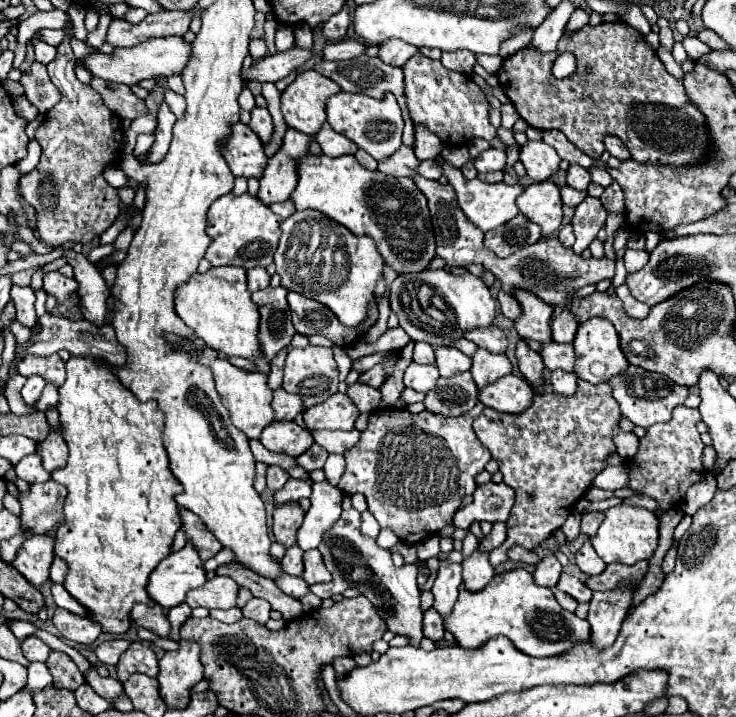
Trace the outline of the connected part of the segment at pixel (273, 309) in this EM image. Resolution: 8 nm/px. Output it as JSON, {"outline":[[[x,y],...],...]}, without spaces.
{"outline":[[[267,286],[255,292],[253,302],[259,306],[261,324],[259,324],[259,340],[263,344],[263,354],[271,360],[281,348],[291,344],[295,328],[291,324],[291,312],[287,304],[287,288],[283,286]]]}

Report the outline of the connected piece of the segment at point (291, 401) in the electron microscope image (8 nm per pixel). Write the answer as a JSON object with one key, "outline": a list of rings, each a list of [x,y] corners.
{"outline":[[[277,388],[273,392],[271,408],[275,412],[275,420],[295,420],[295,416],[303,410],[301,398],[295,394],[283,392],[283,388]]]}

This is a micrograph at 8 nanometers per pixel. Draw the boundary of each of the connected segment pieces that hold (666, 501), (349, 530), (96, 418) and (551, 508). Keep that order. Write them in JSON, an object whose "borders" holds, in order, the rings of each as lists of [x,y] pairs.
{"borders":[[[[679,406],[673,410],[673,418],[665,424],[655,424],[645,430],[645,436],[639,438],[637,454],[625,462],[627,466],[627,488],[633,492],[651,496],[657,500],[657,514],[663,514],[671,508],[677,508],[683,500],[687,490],[703,480],[703,448],[705,444],[699,438],[697,422],[701,420],[697,408]]],[[[351,508],[341,514],[335,528],[327,532],[319,552],[323,554],[327,570],[333,574],[333,580],[327,584],[311,586],[311,592],[319,598],[331,598],[341,594],[347,588],[357,588],[363,596],[371,600],[377,614],[385,620],[387,630],[393,634],[401,634],[409,638],[409,644],[419,648],[423,640],[423,610],[421,610],[421,592],[417,586],[417,566],[407,564],[403,568],[395,568],[391,562],[391,552],[383,550],[375,544],[373,538],[365,538],[359,532],[361,514]]],[[[97,356],[69,358],[67,380],[59,386],[57,410],[69,448],[67,464],[51,474],[53,480],[69,490],[63,504],[65,518],[57,526],[55,536],[55,554],[69,564],[63,586],[91,612],[91,618],[103,626],[103,632],[123,634],[129,630],[129,612],[133,604],[151,602],[145,590],[149,574],[169,554],[173,536],[181,526],[173,500],[173,496],[181,492],[181,484],[171,474],[163,448],[163,412],[157,400],[141,402],[129,388],[123,388],[123,382],[109,362]]],[[[579,380],[577,392],[569,398],[557,396],[557,394],[539,394],[539,396],[535,394],[531,406],[519,414],[503,414],[491,408],[485,408],[481,412],[481,416],[473,424],[475,434],[491,450],[491,456],[499,462],[499,470],[505,476],[503,482],[509,484],[517,494],[515,506],[511,510],[511,518],[507,520],[507,538],[501,546],[497,546],[489,554],[489,562],[493,568],[509,560],[507,552],[513,546],[519,544],[527,550],[539,548],[541,542],[545,542],[555,530],[563,526],[573,504],[591,486],[593,476],[605,468],[605,462],[603,462],[605,456],[615,452],[615,444],[611,438],[613,438],[613,428],[619,424],[619,418],[621,418],[619,404],[611,396],[609,384],[603,382],[593,386],[591,382],[585,382],[585,380]]]]}

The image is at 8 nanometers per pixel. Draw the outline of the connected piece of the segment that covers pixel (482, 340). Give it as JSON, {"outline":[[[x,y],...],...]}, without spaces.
{"outline":[[[497,326],[491,328],[475,328],[475,332],[467,332],[467,340],[473,340],[479,348],[487,348],[493,354],[505,354],[507,352],[507,338],[503,330]]]}

